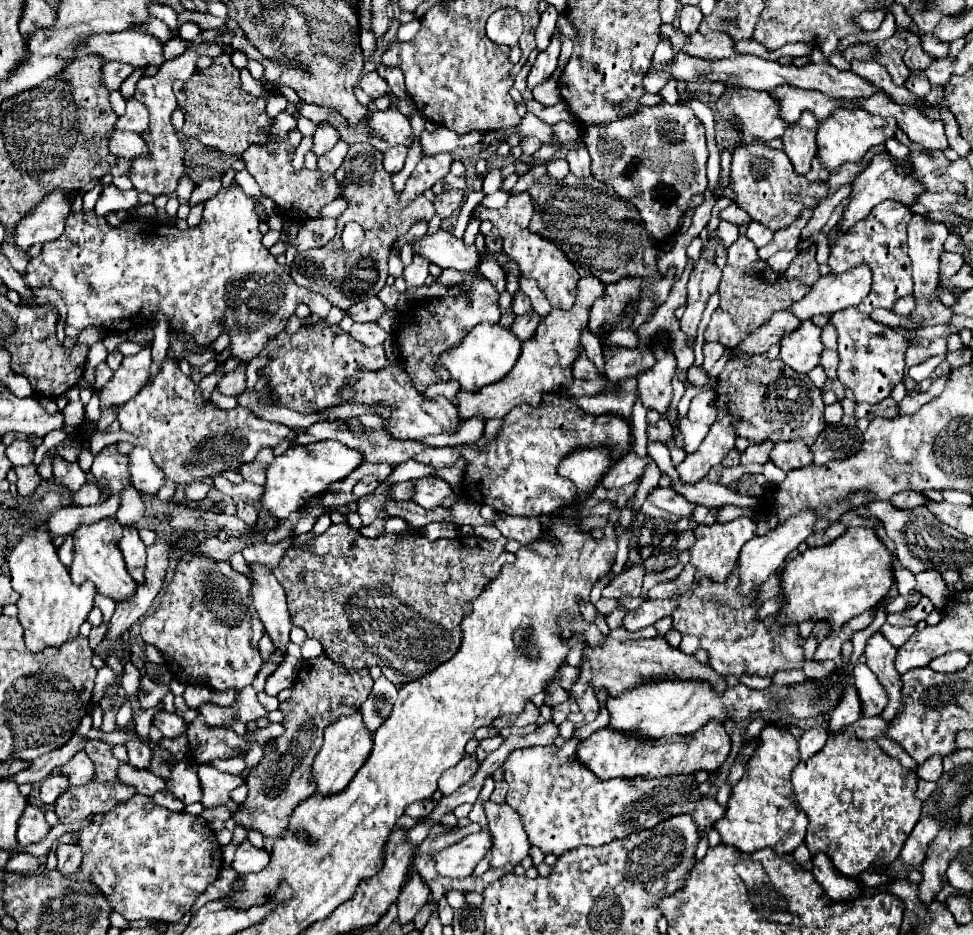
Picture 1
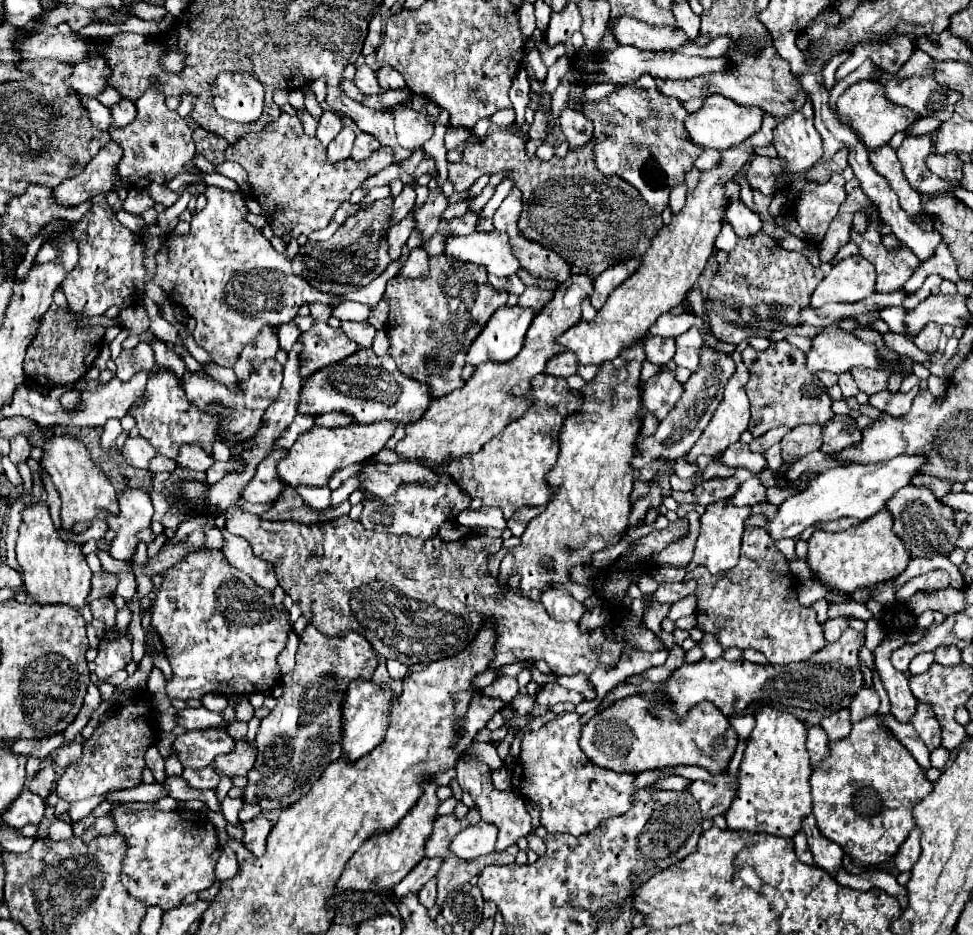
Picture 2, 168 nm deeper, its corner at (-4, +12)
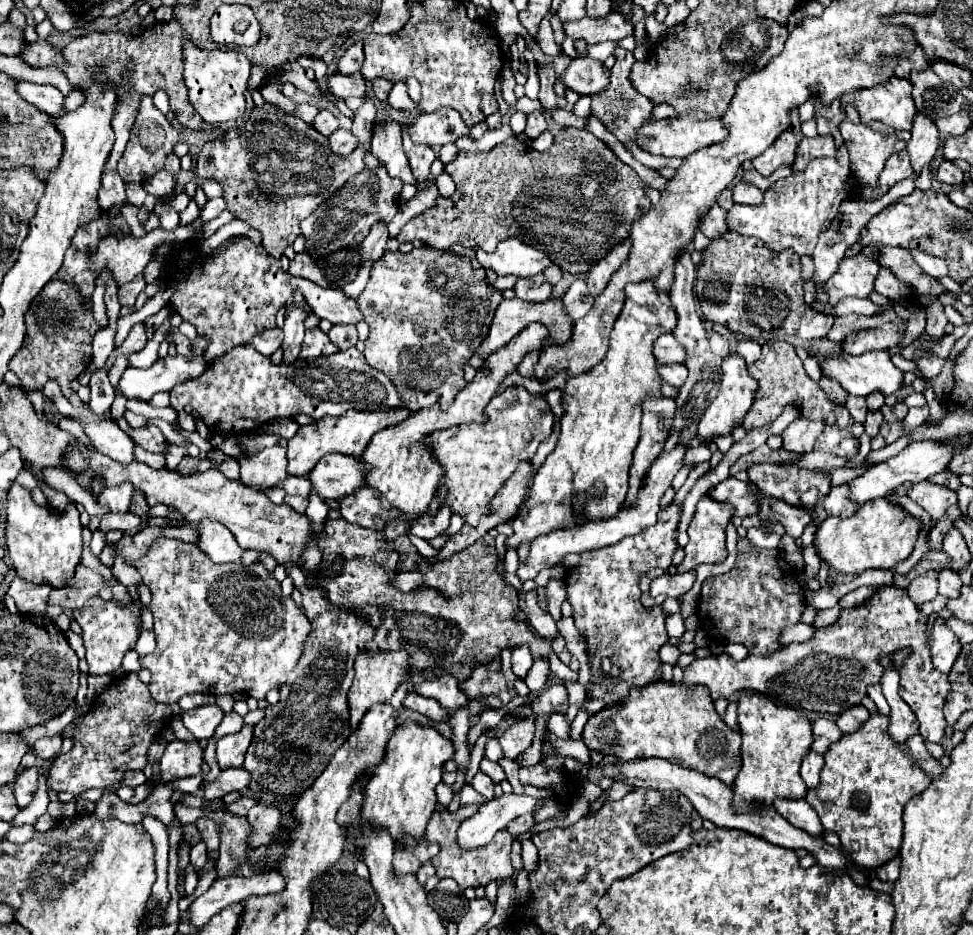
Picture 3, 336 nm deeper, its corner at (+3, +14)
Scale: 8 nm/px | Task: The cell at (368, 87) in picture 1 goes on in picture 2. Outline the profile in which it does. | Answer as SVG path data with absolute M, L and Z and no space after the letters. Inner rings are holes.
M359 64L359 66L357 66L353 84L355 84L365 96L373 96L373 94L379 94L379 92L381 92L381 86L379 86L379 82L377 82L377 74L375 74L367 64Z

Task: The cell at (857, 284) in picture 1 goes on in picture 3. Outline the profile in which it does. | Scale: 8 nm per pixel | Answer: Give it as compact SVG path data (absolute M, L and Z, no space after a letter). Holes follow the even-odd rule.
M856 254L856 258L844 258L840 262L838 272L816 286L816 294L824 292L828 296L828 302L814 300L812 308L834 308L842 298L854 296L854 298L868 298L874 292L874 280L878 276L880 264L870 260L864 254Z

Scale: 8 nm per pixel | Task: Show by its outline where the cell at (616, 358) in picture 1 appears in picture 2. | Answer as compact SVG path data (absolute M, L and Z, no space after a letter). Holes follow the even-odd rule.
M649 336L645 340L645 354L653 364L667 364L675 356L675 338Z

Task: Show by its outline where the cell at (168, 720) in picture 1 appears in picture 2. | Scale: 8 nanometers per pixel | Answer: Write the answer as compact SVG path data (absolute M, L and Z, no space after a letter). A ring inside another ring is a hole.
M201 706L201 708L185 708L185 710L179 710L177 722L179 722L179 726L185 726L187 730L225 728L223 716L217 714L217 712L207 710L205 706Z

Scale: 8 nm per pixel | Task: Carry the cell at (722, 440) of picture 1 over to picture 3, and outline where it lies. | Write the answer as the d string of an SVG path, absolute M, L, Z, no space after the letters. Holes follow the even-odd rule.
M730 354L724 364L722 364L722 386L720 386L720 394L712 400L712 404L706 408L700 424L698 424L698 432L696 432L696 438L700 442L712 442L720 436L726 436L734 430L736 424L742 422L742 418L746 416L746 412L750 410L752 406L752 400L754 400L754 390L758 386L754 384L754 380L748 376L748 370L746 370L746 362L744 358L740 358L738 354Z

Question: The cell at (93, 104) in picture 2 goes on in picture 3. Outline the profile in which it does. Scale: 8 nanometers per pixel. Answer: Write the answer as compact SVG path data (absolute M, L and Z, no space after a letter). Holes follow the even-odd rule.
M18 82L18 92L22 94L22 98L26 98L50 116L64 116L68 112L64 108L64 94L56 86Z

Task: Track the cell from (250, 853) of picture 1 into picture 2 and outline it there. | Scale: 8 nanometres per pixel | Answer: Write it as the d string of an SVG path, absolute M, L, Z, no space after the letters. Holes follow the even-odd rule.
M259 814L253 820L245 822L243 830L245 830L245 836L243 836L245 848L251 850L255 856L263 856L263 852L265 852L265 840L267 840L267 834L271 832L269 818L263 816L263 814Z

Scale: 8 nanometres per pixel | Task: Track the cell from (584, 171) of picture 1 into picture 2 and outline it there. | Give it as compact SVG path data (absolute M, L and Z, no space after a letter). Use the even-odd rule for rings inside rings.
M565 108L565 110L561 110L561 114L559 114L559 126L561 126L565 138L569 140L571 148L587 144L589 138L591 138L591 132L593 132L593 126L589 124L589 120L577 108Z

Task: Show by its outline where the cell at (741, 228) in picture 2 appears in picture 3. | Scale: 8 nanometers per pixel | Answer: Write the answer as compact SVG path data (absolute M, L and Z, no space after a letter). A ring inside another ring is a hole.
M712 206L710 214L706 214L706 218L702 218L702 226L700 230L708 236L708 238L722 238L730 228L726 224L726 210L722 210L720 206Z

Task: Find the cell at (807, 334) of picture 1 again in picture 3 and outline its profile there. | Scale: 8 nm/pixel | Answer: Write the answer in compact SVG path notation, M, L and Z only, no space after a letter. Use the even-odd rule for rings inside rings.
M842 350L836 356L828 356L828 358L820 360L820 368L822 368L822 372L826 376L838 380L842 384L842 388L848 394L854 394L854 396L868 396L874 390L880 390L886 396L894 394L900 388L902 378L904 378L904 372L892 364L888 350L868 350L868 352L860 354L860 356L852 356L852 354Z

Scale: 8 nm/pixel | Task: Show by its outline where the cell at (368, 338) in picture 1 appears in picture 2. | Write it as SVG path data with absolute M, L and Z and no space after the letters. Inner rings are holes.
M343 322L341 330L349 336L349 340L355 340L361 348L371 348L375 328L369 322Z

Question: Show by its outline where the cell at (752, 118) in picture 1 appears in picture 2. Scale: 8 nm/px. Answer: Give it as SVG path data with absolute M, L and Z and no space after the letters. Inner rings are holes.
M719 94L715 96L707 96L703 100L701 110L689 114L685 118L685 132L687 132L687 140L691 144L697 144L701 148L713 148L713 150L727 150L731 146L739 146L743 140L747 140L753 132L757 132L761 128L761 120L763 120L763 110L761 108L743 108Z

